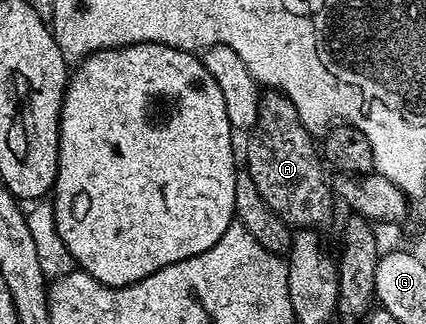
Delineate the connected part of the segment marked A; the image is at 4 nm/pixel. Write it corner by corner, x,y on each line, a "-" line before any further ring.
267,89
260,100
256,124
247,138
250,139
246,142
244,170
252,176
252,184
256,184
268,208
272,208
272,212
282,217
291,228
324,225
334,210
336,198
331,183
330,186
326,183
319,147
310,139
313,138
311,131
300,120
292,102
277,90

